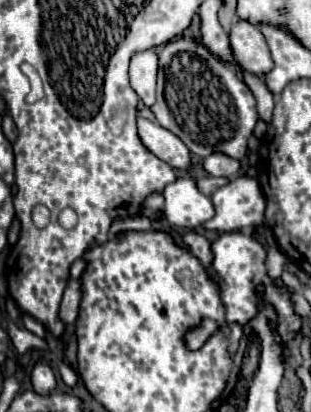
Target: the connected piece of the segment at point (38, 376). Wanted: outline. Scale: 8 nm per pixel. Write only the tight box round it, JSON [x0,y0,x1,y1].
[31,362,55,394]

